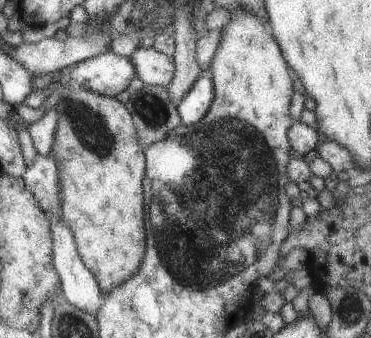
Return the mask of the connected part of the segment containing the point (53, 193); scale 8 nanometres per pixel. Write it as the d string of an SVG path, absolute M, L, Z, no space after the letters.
M37 153L32 164L27 168L25 184L38 206L54 220L61 217L61 198L59 195L59 170L50 154Z

